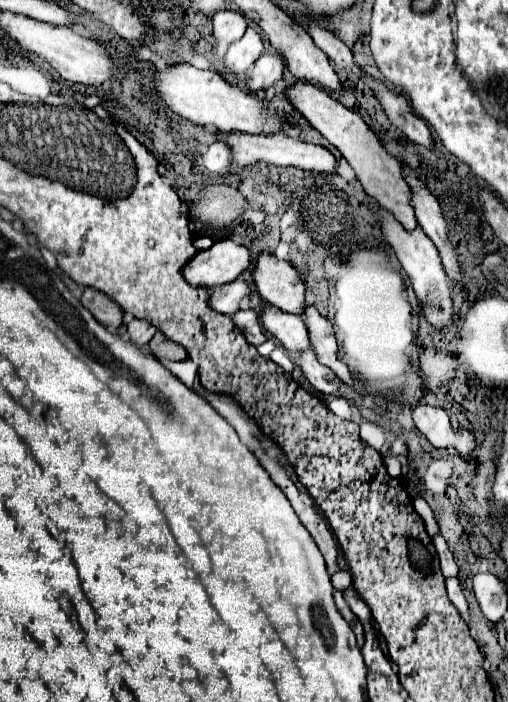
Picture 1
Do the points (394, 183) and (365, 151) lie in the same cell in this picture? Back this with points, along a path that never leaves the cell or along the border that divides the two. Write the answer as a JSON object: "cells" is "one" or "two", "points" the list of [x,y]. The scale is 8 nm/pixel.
{"cells":"one","points":[[375,170]]}

